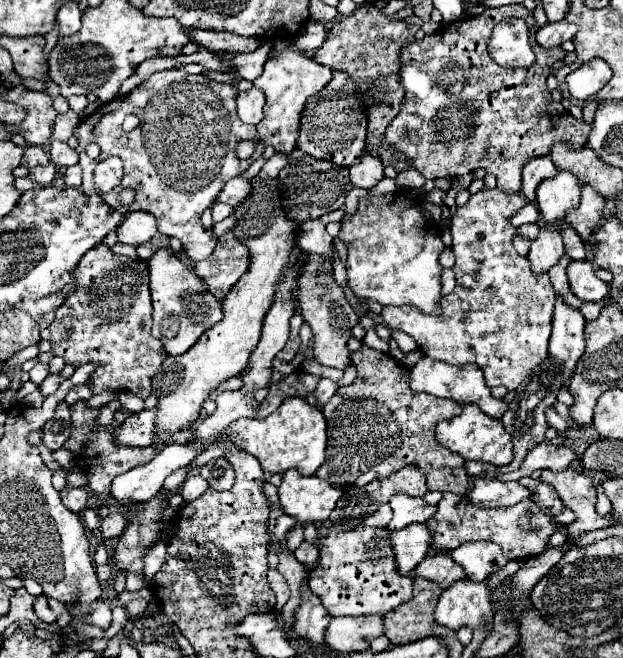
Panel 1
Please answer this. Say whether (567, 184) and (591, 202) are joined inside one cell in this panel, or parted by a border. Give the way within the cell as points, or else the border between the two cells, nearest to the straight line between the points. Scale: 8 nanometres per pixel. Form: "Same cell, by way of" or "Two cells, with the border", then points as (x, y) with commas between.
Two cells, with the border (566, 224), (566, 216), (573, 209), (576, 209), (577, 205), (580, 205), (581, 185)

